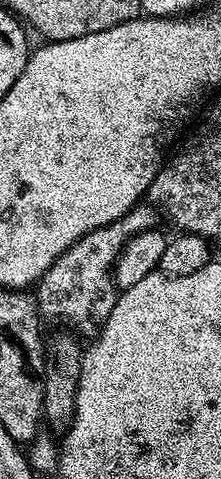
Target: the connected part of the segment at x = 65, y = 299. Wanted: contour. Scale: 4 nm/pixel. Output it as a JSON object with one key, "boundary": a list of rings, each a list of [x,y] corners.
{"boundary":[[[141,204],[126,212],[126,216],[82,236],[73,246],[66,248],[66,252],[62,252],[58,260],[54,260],[52,267],[38,283],[41,315],[48,317],[49,314],[56,322],[64,321],[77,326],[72,328],[81,335],[91,335],[103,326],[118,297],[118,287],[112,271],[116,265],[116,257],[120,255],[129,238],[157,225],[156,214],[158,215],[157,207]]]}

